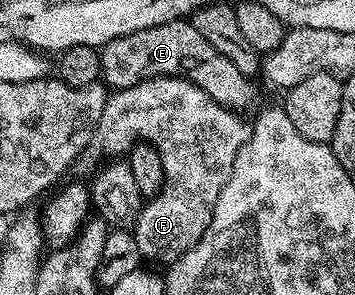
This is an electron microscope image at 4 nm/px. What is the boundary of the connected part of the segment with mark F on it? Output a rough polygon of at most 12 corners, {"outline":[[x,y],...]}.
{"outline":[[185,78],[106,97],[91,143],[159,152],[131,230],[172,264],[207,232],[250,123]]}

